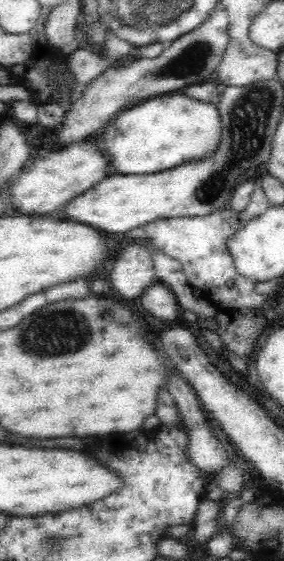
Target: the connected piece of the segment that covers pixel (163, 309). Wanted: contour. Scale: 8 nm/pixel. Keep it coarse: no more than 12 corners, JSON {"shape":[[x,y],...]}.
{"shape":[[157,281],[139,297],[166,326],[179,323],[175,293]]}

